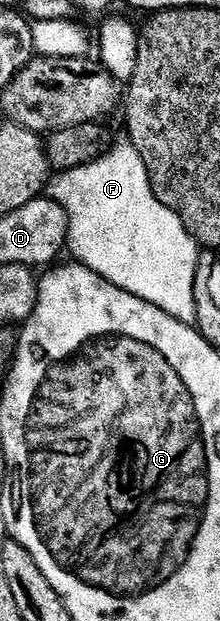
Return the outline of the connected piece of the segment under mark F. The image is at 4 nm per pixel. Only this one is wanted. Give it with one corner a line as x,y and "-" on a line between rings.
121,137
110,151
108,148
87,165
60,172
52,180
51,198
65,210
69,218
67,251
73,254
70,256
76,262
105,279
111,286
150,303
173,319
184,320
188,311
190,314
199,244
181,219
170,217
168,209
153,196
141,154
129,138

